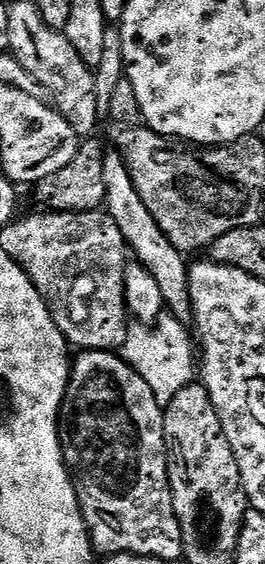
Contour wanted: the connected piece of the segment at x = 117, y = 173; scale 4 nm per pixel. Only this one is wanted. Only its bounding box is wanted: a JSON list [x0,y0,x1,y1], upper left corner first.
[102,152,192,322]

